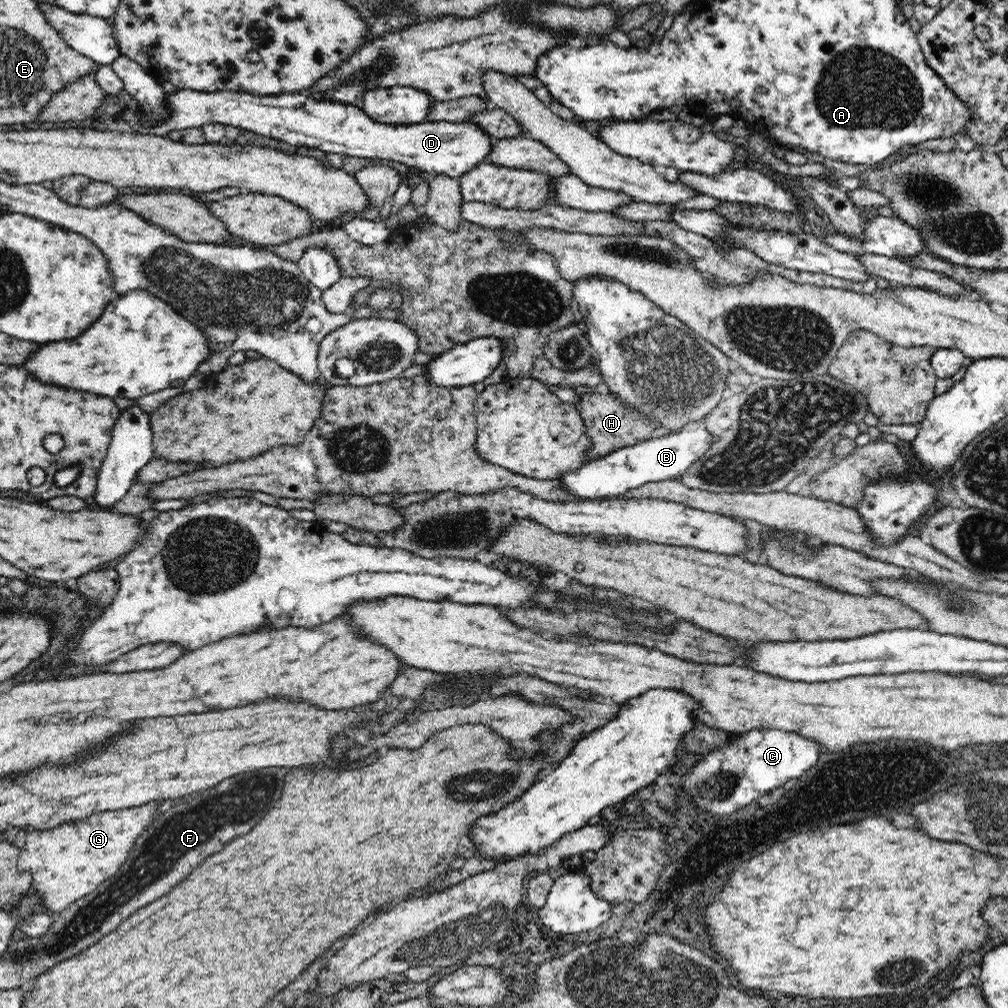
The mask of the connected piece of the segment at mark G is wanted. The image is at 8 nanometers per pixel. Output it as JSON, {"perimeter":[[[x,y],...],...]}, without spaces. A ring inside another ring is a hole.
{"perimeter":[[[148,802],[130,810],[96,812],[80,822],[62,824],[46,832],[28,832],[17,867],[20,872],[31,874],[31,889],[40,895],[44,912],[60,914],[76,900],[94,892],[106,878],[114,876],[127,859],[136,836],[158,816],[156,807]]]}

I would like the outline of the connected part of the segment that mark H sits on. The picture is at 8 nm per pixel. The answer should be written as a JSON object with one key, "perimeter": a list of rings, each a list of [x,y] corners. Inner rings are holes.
{"perimeter":[[[592,387],[591,392],[578,394],[580,404],[576,404],[578,413],[584,421],[584,429],[588,437],[592,439],[592,448],[588,452],[588,461],[600,458],[612,451],[634,446],[636,443],[654,438],[657,426],[651,420],[648,420],[639,414],[638,411],[626,407],[624,402],[618,400],[605,389]]]}

